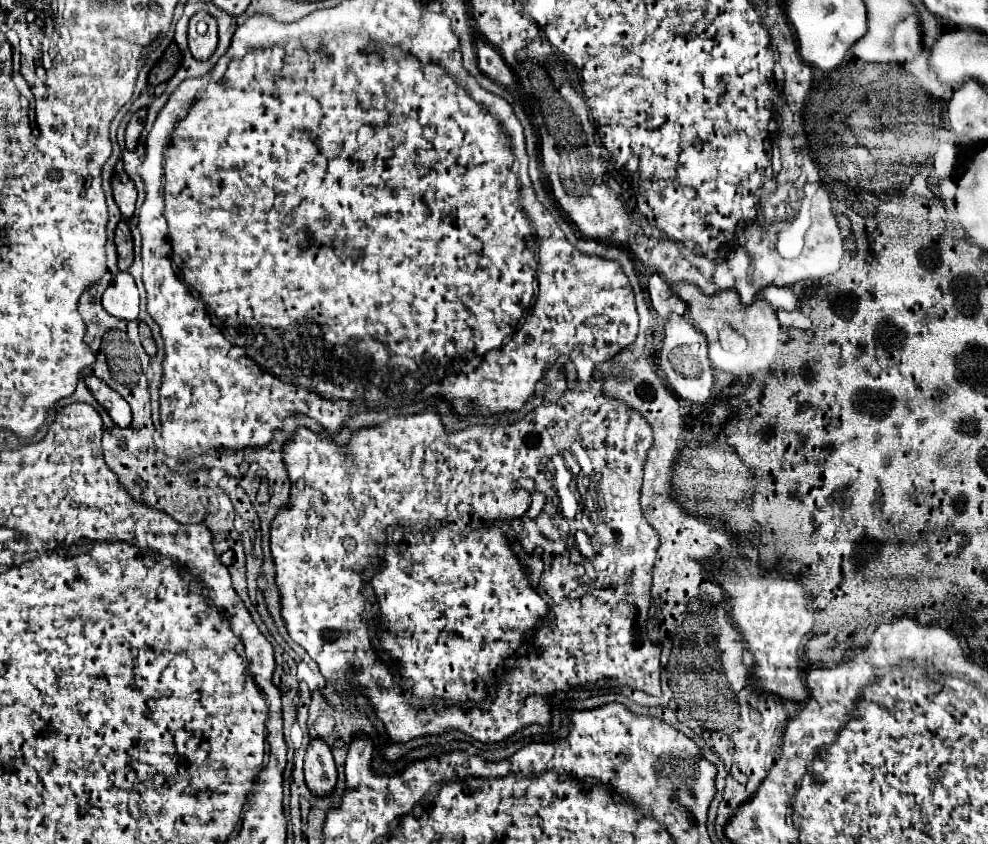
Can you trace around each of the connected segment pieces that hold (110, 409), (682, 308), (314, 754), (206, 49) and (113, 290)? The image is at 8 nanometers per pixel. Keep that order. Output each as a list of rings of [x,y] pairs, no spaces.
[[[86,376],[84,378],[88,390],[92,392],[92,396],[96,398],[96,402],[110,414],[110,418],[120,426],[120,428],[128,428],[130,426],[130,406],[128,402],[114,392],[112,388],[108,388],[102,380],[96,380],[94,376]]]
[[[654,274],[654,276],[650,278],[648,292],[650,292],[652,308],[654,308],[662,318],[668,318],[670,314],[678,314],[678,316],[684,316],[684,314],[686,314],[686,304],[670,290],[670,286],[668,286],[658,274]]]
[[[320,738],[310,740],[304,758],[304,778],[310,792],[318,798],[330,796],[336,788],[336,764],[328,744]]]
[[[198,12],[196,16],[192,16],[188,26],[188,46],[192,56],[204,62],[214,54],[216,44],[218,44],[216,18],[206,12]]]
[[[120,272],[102,294],[104,310],[128,322],[138,318],[138,302],[138,288],[128,272]]]

